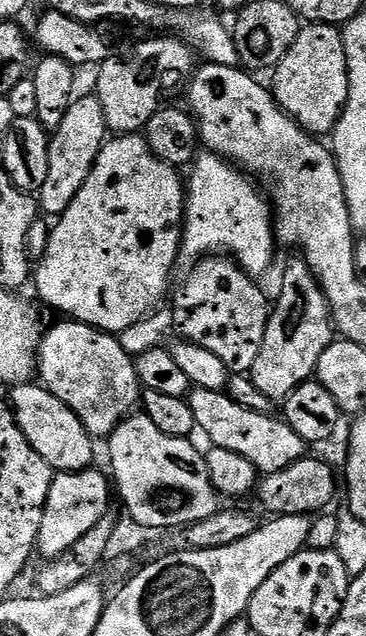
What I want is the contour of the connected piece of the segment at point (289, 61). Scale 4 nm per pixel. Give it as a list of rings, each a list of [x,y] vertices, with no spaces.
[[[307,24],[273,71],[273,93],[279,107],[312,136],[330,135],[349,96],[349,72],[343,32],[338,26]]]

